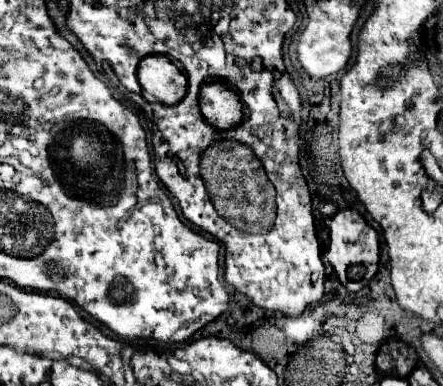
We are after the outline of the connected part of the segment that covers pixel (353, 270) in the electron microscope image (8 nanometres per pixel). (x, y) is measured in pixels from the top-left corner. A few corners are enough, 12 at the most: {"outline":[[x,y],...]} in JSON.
{"outline":[[356,213],[330,221],[324,259],[348,291],[376,275],[378,233]]}

